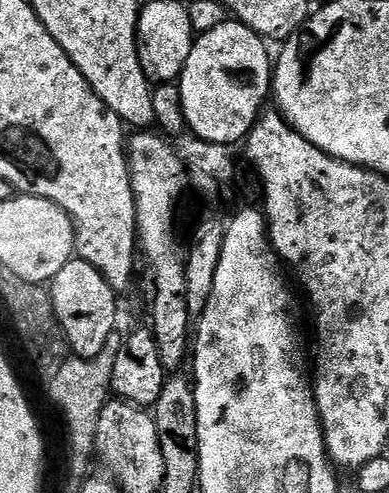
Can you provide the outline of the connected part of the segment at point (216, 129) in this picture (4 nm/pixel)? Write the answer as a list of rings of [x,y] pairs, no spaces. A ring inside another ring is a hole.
[[[236,21],[223,22],[194,38],[187,65],[181,70],[179,88],[186,128],[196,138],[233,145],[240,144],[252,131],[266,106],[265,98],[271,95],[274,64],[265,47],[266,40]]]

